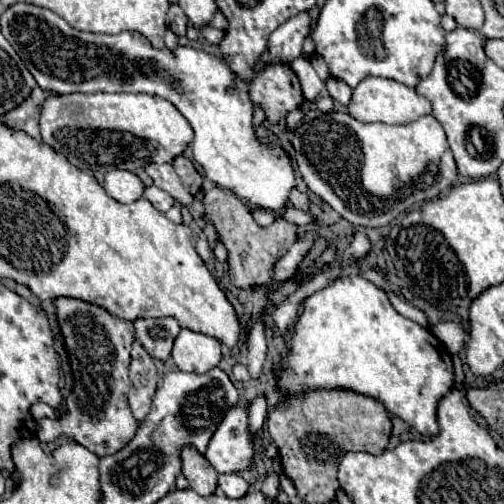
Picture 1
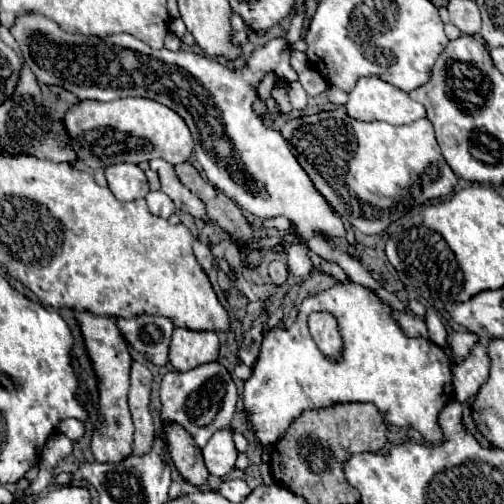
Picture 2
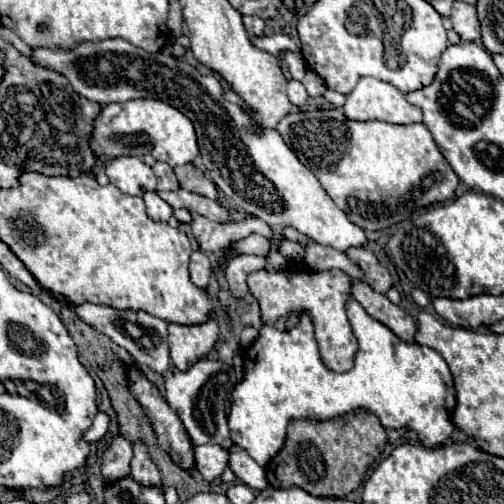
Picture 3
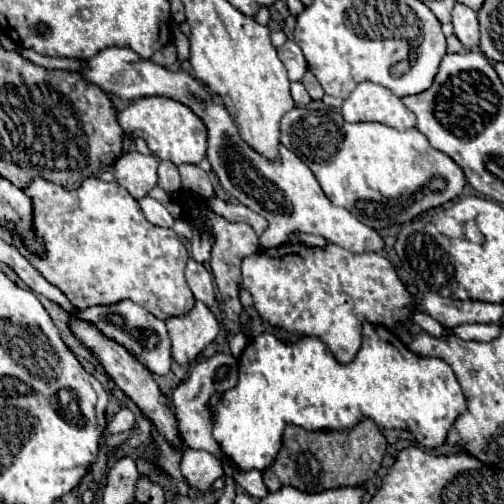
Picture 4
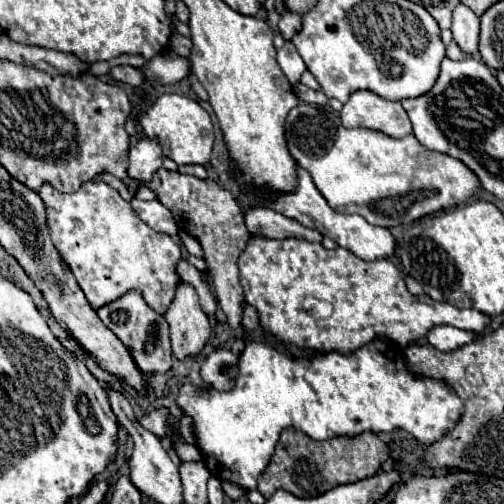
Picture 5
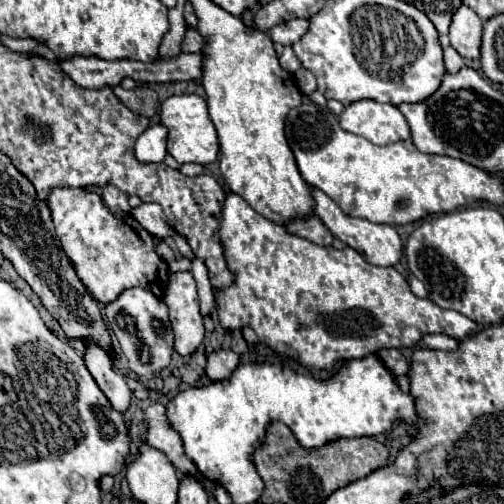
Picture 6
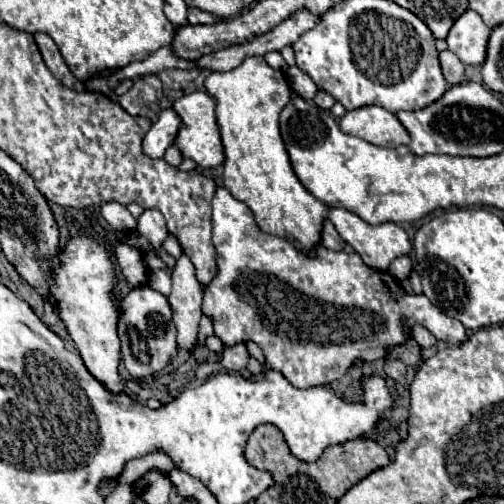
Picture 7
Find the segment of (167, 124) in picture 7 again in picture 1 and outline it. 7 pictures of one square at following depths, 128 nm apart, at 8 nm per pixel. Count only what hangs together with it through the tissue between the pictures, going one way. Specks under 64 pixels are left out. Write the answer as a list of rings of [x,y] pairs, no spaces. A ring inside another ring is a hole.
[[[112,170],[112,172],[106,172],[104,190],[114,200],[128,204],[128,202],[134,202],[134,200],[142,198],[144,184],[142,184],[142,180],[134,172],[128,172],[128,170]]]

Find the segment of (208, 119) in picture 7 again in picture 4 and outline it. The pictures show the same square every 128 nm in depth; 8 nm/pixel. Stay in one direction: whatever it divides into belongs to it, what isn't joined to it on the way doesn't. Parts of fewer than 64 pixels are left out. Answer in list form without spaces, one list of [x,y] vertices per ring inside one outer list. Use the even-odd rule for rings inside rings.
[[[166,96],[140,98],[124,112],[120,112],[118,120],[124,132],[130,132],[132,138],[138,136],[144,138],[150,146],[150,152],[160,160],[170,160],[176,166],[180,166],[180,164],[200,164],[200,160],[206,156],[208,130],[204,122],[182,102],[176,102]]]

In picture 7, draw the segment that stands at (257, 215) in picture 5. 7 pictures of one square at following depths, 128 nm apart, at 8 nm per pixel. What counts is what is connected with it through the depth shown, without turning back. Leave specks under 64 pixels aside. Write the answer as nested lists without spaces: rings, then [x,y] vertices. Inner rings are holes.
[[[326,220],[324,230],[322,230],[322,246],[328,250],[344,250],[344,240],[340,238],[340,234],[336,232],[330,220]]]

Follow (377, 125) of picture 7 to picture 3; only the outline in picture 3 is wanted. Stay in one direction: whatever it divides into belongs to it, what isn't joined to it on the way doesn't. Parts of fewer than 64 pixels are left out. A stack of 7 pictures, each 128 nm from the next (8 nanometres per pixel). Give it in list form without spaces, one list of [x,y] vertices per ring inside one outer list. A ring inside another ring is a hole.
[[[362,78],[346,96],[344,114],[348,120],[382,120],[390,124],[422,122],[420,108],[406,102],[404,94],[388,82]]]

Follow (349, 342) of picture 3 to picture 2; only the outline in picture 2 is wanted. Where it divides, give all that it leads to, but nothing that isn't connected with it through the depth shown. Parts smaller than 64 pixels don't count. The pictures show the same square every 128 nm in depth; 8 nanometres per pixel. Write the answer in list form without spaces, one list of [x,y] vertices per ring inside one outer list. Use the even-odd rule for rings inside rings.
[[[314,312],[310,314],[310,332],[320,352],[330,360],[340,360],[342,356],[342,336],[336,318],[330,312]]]

